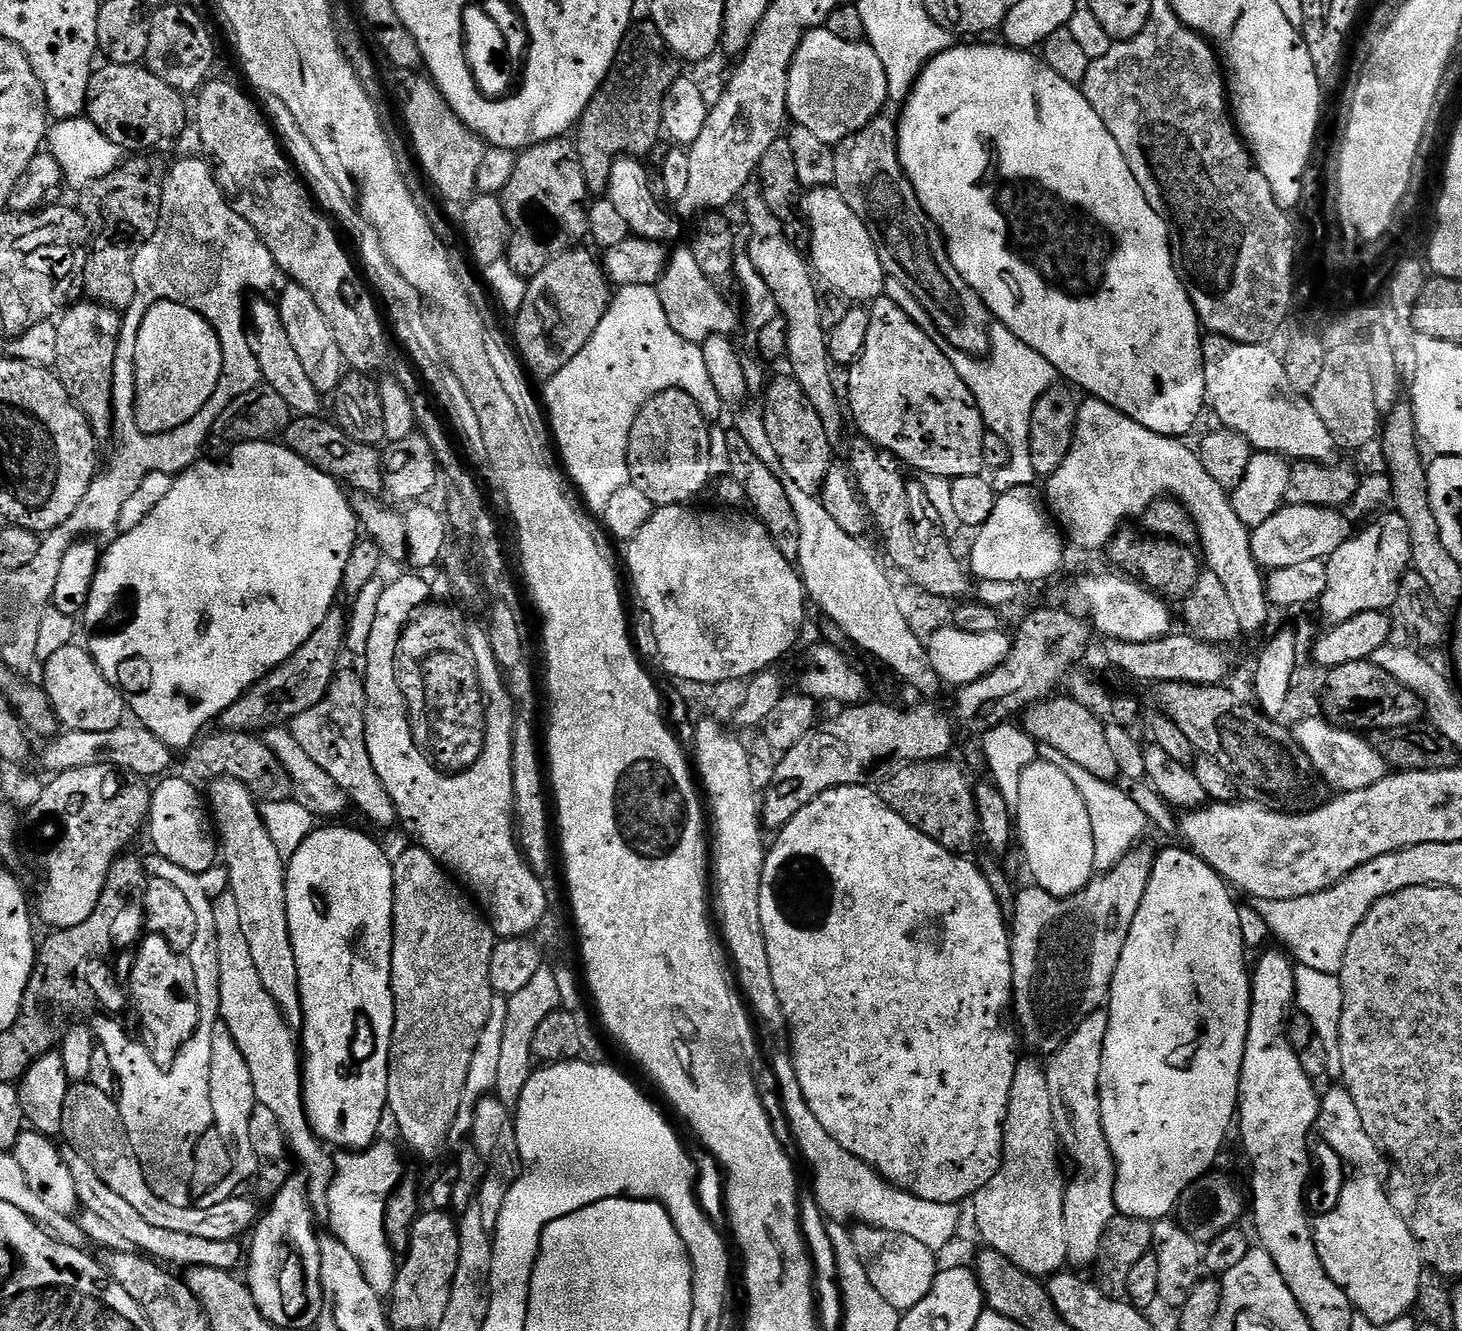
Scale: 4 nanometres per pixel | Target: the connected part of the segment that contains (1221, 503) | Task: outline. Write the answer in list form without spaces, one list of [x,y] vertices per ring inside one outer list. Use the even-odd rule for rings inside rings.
[[[1095,398],[1085,401],[1077,410],[1076,433],[1069,453],[1057,472],[1046,480],[1046,504],[1063,535],[1088,552],[1099,548],[1101,551],[1107,549],[1112,537],[1131,516],[1143,517],[1156,500],[1179,500],[1196,523],[1207,571],[1218,574],[1222,586],[1226,586],[1241,633],[1262,631],[1270,605],[1265,573],[1252,553],[1251,531],[1234,514],[1231,495],[1206,474],[1199,451],[1187,448],[1183,439],[1146,430],[1146,426],[1106,402]]]

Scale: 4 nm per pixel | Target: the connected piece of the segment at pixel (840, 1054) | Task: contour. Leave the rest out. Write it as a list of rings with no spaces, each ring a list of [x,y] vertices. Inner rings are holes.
[[[855,784],[855,785],[854,785],[854,786],[842,786],[842,787],[841,787],[841,788],[835,788],[835,789],[834,789],[834,790],[826,790],[826,794],[822,794],[822,795],[821,795],[821,796],[819,796],[819,797],[818,797],[818,798],[814,798],[814,802],[810,802],[810,803],[809,803],[809,804],[808,804],[808,805],[806,805],[806,806],[805,806],[805,807],[804,807],[804,808],[803,808],[803,809],[802,809],[802,810],[798,810],[798,814],[794,814],[794,818],[790,818],[790,822],[789,822],[789,823],[788,823],[788,825],[787,825],[787,826],[786,826],[786,827],[784,827],[784,828],[782,828],[782,829],[779,829],[779,832],[778,832],[778,835],[777,835],[777,836],[780,836],[780,837],[778,837],[778,838],[777,838],[777,840],[776,840],[776,841],[774,841],[774,842],[773,842],[773,844],[772,844],[772,841],[771,841],[771,844],[770,844],[770,847],[769,847],[769,848],[768,848],[768,849],[767,849],[767,852],[766,852],[766,855],[765,855],[765,857],[764,857],[764,869],[763,869],[763,870],[762,870],[762,890],[761,890],[761,891],[760,891],[760,905],[761,905],[761,906],[762,906],[762,930],[763,930],[763,931],[764,931],[764,937],[765,937],[765,938],[766,938],[766,954],[770,954],[770,974],[774,974],[774,988],[775,988],[775,989],[776,989],[776,990],[778,990],[778,1000],[779,1000],[779,1001],[780,1001],[780,1002],[782,1002],[782,1010],[783,1010],[783,1011],[784,1011],[784,1019],[785,1019],[785,1021],[786,1021],[786,1032],[787,1032],[787,1035],[789,1035],[789,1034],[790,1034],[790,1035],[792,1035],[792,1044],[791,1044],[791,1043],[790,1043],[790,1051],[791,1051],[791,1053],[792,1053],[792,1061],[793,1061],[793,1062],[794,1062],[794,1074],[798,1074],[798,1083],[799,1083],[799,1084],[801,1084],[801,1086],[802,1086],[802,1094],[806,1094],[806,1102],[807,1102],[807,1103],[808,1103],[808,1105],[809,1105],[809,1106],[810,1106],[810,1110],[814,1110],[814,1118],[818,1118],[818,1122],[822,1122],[822,1126],[823,1126],[823,1128],[824,1128],[824,1129],[825,1129],[825,1130],[826,1130],[826,1131],[827,1131],[827,1132],[829,1132],[829,1133],[830,1133],[830,1138],[834,1138],[834,1142],[838,1142],[838,1146],[842,1146],[842,1150],[850,1150],[850,1154],[854,1154],[854,1158],[858,1158],[858,1159],[859,1159],[859,1160],[861,1160],[861,1161],[862,1161],[862,1162],[866,1162],[866,1163],[867,1163],[867,1164],[868,1164],[868,1165],[870,1165],[870,1167],[872,1167],[872,1168],[873,1168],[873,1170],[875,1170],[875,1172],[877,1172],[877,1173],[878,1173],[878,1175],[879,1175],[879,1176],[883,1176],[883,1177],[884,1177],[884,1179],[885,1179],[885,1180],[887,1180],[887,1181],[888,1181],[888,1183],[889,1183],[889,1184],[894,1184],[894,1185],[896,1185],[896,1187],[898,1187],[898,1188],[900,1188],[900,1189],[902,1189],[902,1191],[904,1191],[904,1192],[909,1192],[909,1193],[910,1193],[910,1194],[914,1194],[914,1195],[915,1195],[915,1196],[917,1196],[917,1197],[918,1197],[918,1198],[926,1198],[926,1202],[942,1202],[942,1203],[943,1203],[943,1204],[960,1204],[960,1203],[961,1203],[961,1202],[964,1202],[964,1199],[966,1199],[966,1198],[967,1198],[967,1196],[968,1196],[968,1199],[969,1199],[969,1198],[972,1198],[972,1197],[975,1197],[975,1195],[976,1195],[976,1193],[978,1193],[978,1192],[980,1192],[980,1191],[982,1191],[982,1189],[983,1189],[983,1188],[985,1188],[985,1187],[986,1187],[986,1185],[987,1185],[987,1184],[988,1184],[988,1183],[989,1183],[989,1182],[990,1182],[990,1178],[994,1178],[994,1174],[995,1174],[995,1173],[996,1173],[996,1171],[998,1171],[998,1170],[999,1170],[999,1168],[1000,1168],[1000,1160],[1001,1160],[1001,1159],[1002,1159],[1002,1158],[1003,1158],[1003,1156],[1004,1156],[1004,1120],[1005,1120],[1005,1119],[1006,1119],[1006,1117],[1007,1117],[1007,1116],[1008,1116],[1008,1103],[1009,1103],[1009,1102],[1010,1102],[1010,1090],[1011,1090],[1011,1089],[1012,1089],[1012,1083],[1013,1083],[1013,1082],[1014,1082],[1014,1074],[1015,1074],[1015,1073],[1016,1073],[1016,1065],[1017,1065],[1017,1063],[1018,1063],[1018,1055],[1017,1055],[1017,1056],[1016,1056],[1016,1040],[1017,1040],[1017,1044],[1018,1044],[1018,1036],[1017,1036],[1017,1033],[1016,1033],[1016,1032],[1015,1032],[1015,1031],[1013,1031],[1013,1032],[1014,1032],[1014,1033],[1012,1033],[1012,1032],[1011,1032],[1011,1030],[1010,1030],[1010,1029],[1008,1029],[1008,1028],[1007,1028],[1007,1026],[1006,1026],[1006,1025],[1004,1025],[1004,1015],[1006,1015],[1006,1014],[1007,1014],[1007,1012],[1010,1012],[1010,1009],[1011,1009],[1011,1008],[1012,1008],[1012,1007],[1013,1007],[1013,1004],[1014,1004],[1014,1001],[1013,1001],[1013,998],[1012,998],[1012,942],[1011,942],[1011,939],[1010,939],[1010,928],[1009,928],[1009,925],[1008,925],[1008,924],[1007,924],[1007,923],[1006,923],[1006,912],[1005,912],[1005,909],[1003,909],[1003,908],[1001,908],[1001,906],[1000,906],[1000,900],[999,900],[999,899],[998,899],[998,898],[997,898],[997,897],[996,897],[996,895],[995,895],[995,894],[994,894],[994,890],[993,890],[993,889],[992,889],[992,887],[991,887],[991,886],[990,886],[990,882],[989,882],[989,881],[988,881],[988,879],[986,879],[986,877],[984,877],[984,870],[983,870],[983,867],[981,867],[981,865],[980,865],[980,864],[979,864],[979,863],[978,863],[978,864],[977,864],[977,865],[976,865],[976,864],[975,864],[975,862],[974,862],[974,861],[972,861],[972,858],[969,858],[969,857],[968,857],[968,856],[956,856],[956,855],[955,855],[955,854],[953,854],[953,852],[951,852],[951,851],[950,851],[950,850],[946,850],[946,849],[945,849],[945,848],[943,848],[943,847],[942,847],[942,846],[938,846],[938,842],[934,842],[934,841],[933,841],[933,840],[931,840],[931,839],[930,839],[930,838],[926,838],[926,834],[922,834],[922,833],[921,833],[921,832],[920,832],[920,831],[919,831],[919,830],[918,830],[918,829],[916,829],[916,828],[915,828],[915,827],[914,827],[914,826],[910,826],[910,822],[906,822],[906,818],[902,818],[902,817],[901,817],[901,816],[899,816],[899,815],[898,815],[898,813],[896,813],[896,812],[895,812],[895,811],[894,811],[894,810],[893,810],[893,808],[892,808],[892,807],[890,807],[890,805],[888,805],[888,803],[886,803],[886,801],[885,801],[885,800],[884,800],[884,799],[882,799],[882,797],[880,797],[880,794],[879,794],[879,791],[876,791],[876,790],[873,790],[873,789],[872,789],[872,788],[871,788],[871,787],[868,787],[868,786],[865,786],[865,785],[863,785],[863,784]]]

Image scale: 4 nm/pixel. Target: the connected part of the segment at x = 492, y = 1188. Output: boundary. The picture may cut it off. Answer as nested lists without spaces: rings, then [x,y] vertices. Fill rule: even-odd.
[[[485,1095],[476,1104],[474,1126],[470,1133],[471,1147],[483,1158],[486,1165],[485,1180],[480,1183],[478,1203],[482,1210],[482,1223],[489,1234],[495,1233],[498,1214],[502,1214],[502,1202],[506,1202],[506,1194],[512,1189],[512,1183],[518,1175],[518,1157],[520,1151],[516,1145],[516,1121],[513,1113],[495,1095]]]

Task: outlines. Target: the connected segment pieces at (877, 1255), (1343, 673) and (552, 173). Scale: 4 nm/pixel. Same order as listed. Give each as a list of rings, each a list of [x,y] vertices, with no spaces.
[[[856,1226],[851,1229],[850,1233],[854,1250],[866,1270],[870,1282],[878,1290],[878,1294],[882,1294],[882,1298],[886,1298],[886,1302],[890,1302],[890,1306],[894,1306],[897,1312],[901,1314],[908,1312],[914,1306],[918,1306],[918,1302],[922,1302],[922,1298],[926,1298],[926,1294],[930,1294],[930,1286],[934,1286],[938,1271],[937,1253],[922,1246],[922,1242],[914,1242],[914,1238],[906,1238],[902,1234],[893,1232],[883,1232],[880,1228]]]
[[[1371,660],[1346,662],[1346,666],[1331,669],[1322,697],[1322,712],[1337,728],[1367,734],[1374,730],[1411,728],[1421,723],[1423,705],[1412,690],[1372,664]]]
[[[571,139],[547,140],[523,149],[516,157],[514,174],[510,182],[506,182],[506,190],[500,196],[508,223],[508,265],[519,276],[531,278],[537,276],[558,254],[577,247],[583,241],[580,239],[585,239],[588,230],[586,205],[589,200],[590,193],[586,186],[586,178],[582,174],[578,150]]]

